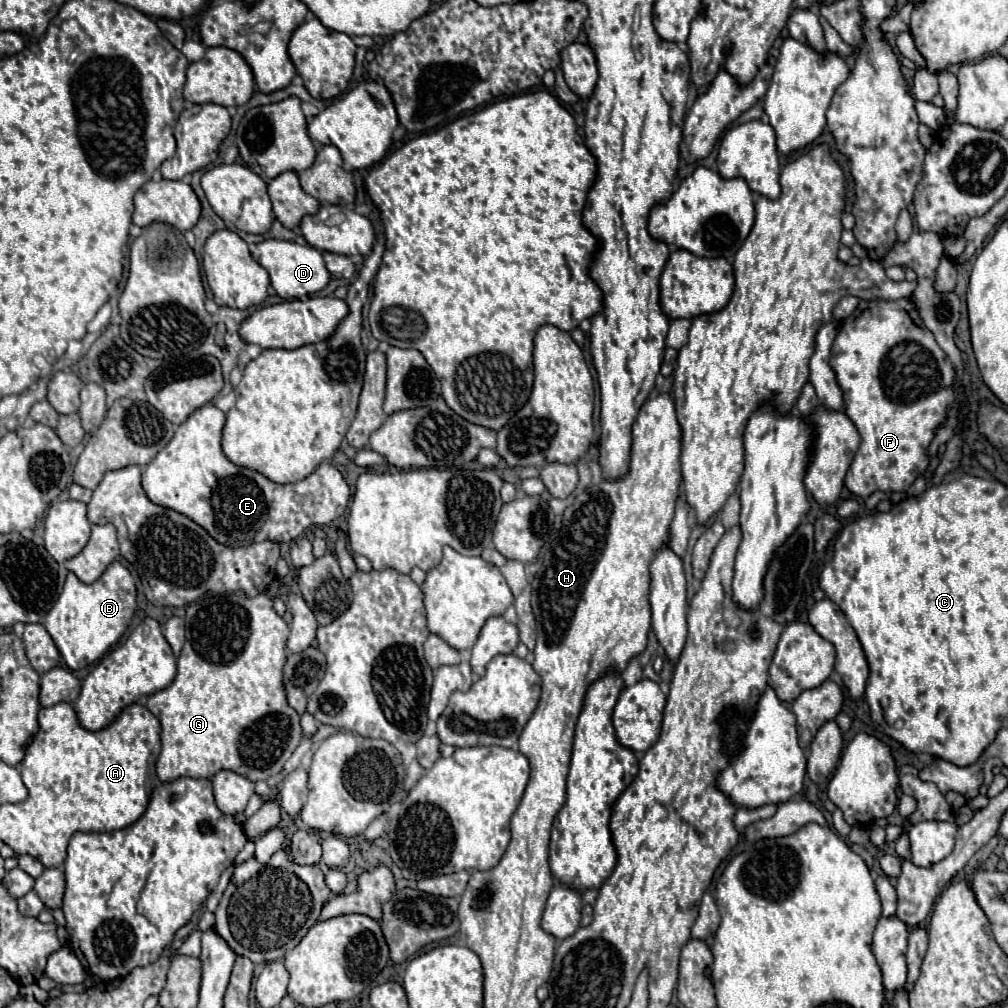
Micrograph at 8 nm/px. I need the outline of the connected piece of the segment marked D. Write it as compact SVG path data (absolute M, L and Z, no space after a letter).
M271 238L271 240L263 240L255 246L253 258L269 272L271 286L277 292L277 296L281 296L283 300L303 298L307 294L315 294L315 292L323 290L331 280L331 274L325 268L321 250L317 250L313 246L301 246L301 244L295 244L295 242Z

